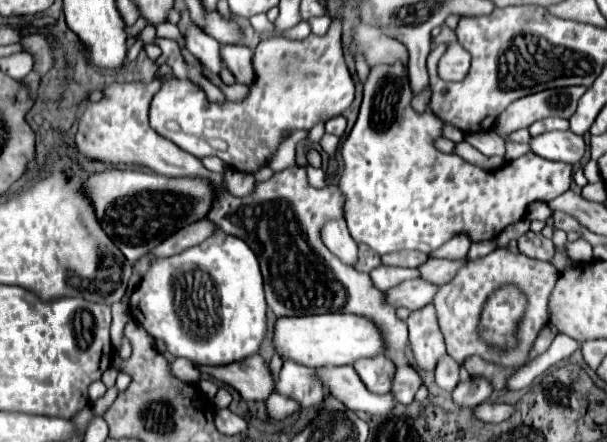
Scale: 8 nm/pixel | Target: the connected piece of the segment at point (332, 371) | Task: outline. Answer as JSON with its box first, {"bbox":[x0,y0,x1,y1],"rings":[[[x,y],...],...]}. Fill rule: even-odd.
{"bbox":[315,366,397,414],"rings":[[[323,366],[323,368],[315,370],[315,378],[319,378],[323,388],[333,398],[343,402],[349,410],[363,410],[363,412],[369,412],[369,414],[387,414],[397,404],[391,394],[377,396],[377,394],[371,394],[369,390],[365,390],[365,384],[357,378],[357,372],[353,370],[353,366]]]}

